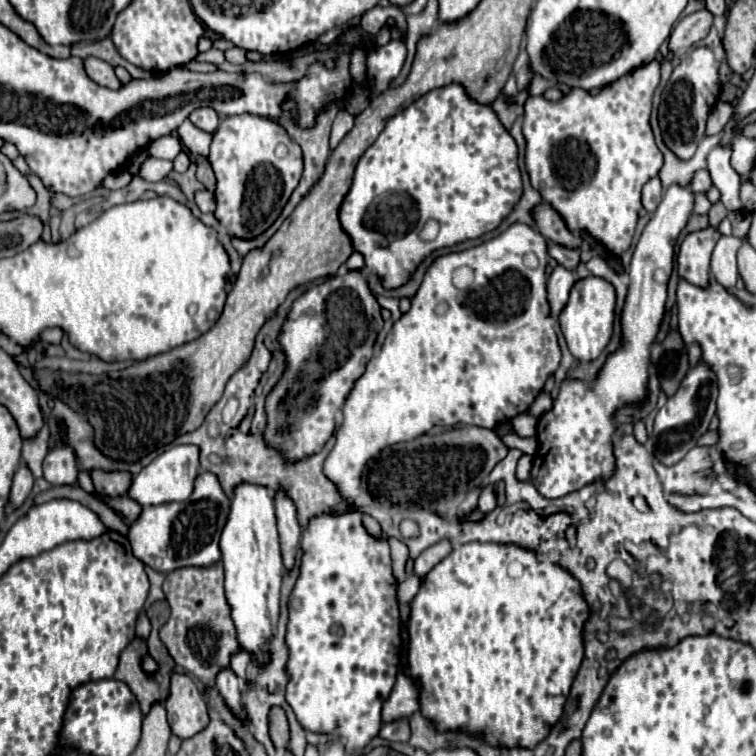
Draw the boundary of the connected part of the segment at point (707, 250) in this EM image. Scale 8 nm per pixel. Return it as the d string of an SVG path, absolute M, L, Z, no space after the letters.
M714 226L692 232L684 238L678 250L678 274L694 286L706 288L710 280L710 258L720 232Z

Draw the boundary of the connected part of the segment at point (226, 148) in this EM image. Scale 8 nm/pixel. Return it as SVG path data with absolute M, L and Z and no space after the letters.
M242 114L220 118L208 162L216 174L216 218L232 236L254 238L280 214L302 174L300 146L270 118Z

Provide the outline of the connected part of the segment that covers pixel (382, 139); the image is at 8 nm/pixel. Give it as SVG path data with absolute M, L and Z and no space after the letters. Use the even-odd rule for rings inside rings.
M450 84L446 88L438 88L432 90L428 94L424 94L422 98L418 98L414 104L410 104L406 110L402 110L400 114L396 114L394 118L388 120L386 128L382 130L382 134L378 136L378 140L362 154L356 172L354 172L354 180L352 180L352 188L348 192L348 196L344 198L342 206L340 206L340 222L342 228L350 234L354 248L364 256L366 266L376 270L384 282L384 286L388 288L396 288L400 286L404 280L408 280L408 276L416 270L416 266L420 264L420 260L424 256L428 256L432 250L436 248L444 248L444 246L454 246L458 242L464 240L472 240L472 238L480 238L486 232L492 232L494 228L498 228L498 224L510 214L510 210L514 208L514 204L518 202L518 198L522 196L522 178L520 178L520 170L518 170L518 148L514 138L506 132L506 128L500 124L500 120L496 118L494 110L490 106L478 106L476 102L470 102L462 90L462 86L458 84ZM426 220L438 220L440 222L440 232L436 236L436 240L432 242L424 242L416 236L416 226L424 224Z

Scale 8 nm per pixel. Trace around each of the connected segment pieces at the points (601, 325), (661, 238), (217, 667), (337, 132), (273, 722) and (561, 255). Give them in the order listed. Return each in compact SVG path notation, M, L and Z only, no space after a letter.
M586 276L574 282L570 298L560 312L560 330L566 338L566 344L576 360L594 360L606 348L614 328L614 304L616 294L614 286L600 276Z
M670 186L668 192L664 194L658 210L652 214L650 222L646 224L636 250L632 254L630 262L630 286L628 286L628 296L622 308L620 324L622 324L622 342L620 348L612 354L608 354L602 370L596 374L592 382L584 382L578 378L566 378L560 386L558 396L552 402L552 408L538 418L536 426L536 440L538 440L538 450L532 458L532 470L530 470L530 482L536 486L536 490L544 498L564 498L588 484L594 482L606 482L614 476L616 472L616 456L614 456L614 438L616 438L616 412L622 408L640 408L648 402L650 390L648 390L648 368L650 368L650 354L652 346L656 344L656 336L660 332L660 324L664 318L664 308L666 308L666 284L674 268L674 246L678 242L680 232L684 230L688 218L692 214L692 192L688 188L680 186Z
M218 560L216 564L204 568L188 566L174 570L166 576L162 588L172 614L160 630L160 638L174 662L210 690L216 684L218 674L230 666L230 658L242 652L232 620L232 606L228 604L224 592L224 564Z
M342 108L342 110L338 112L338 116L334 118L334 124L332 124L332 134L330 134L330 144L332 144L332 148L346 136L346 132L348 132L352 126L354 126L354 118Z
M278 706L270 708L268 734L270 734L270 740L276 748L286 748L288 746L288 720L286 720L284 710L278 708Z
M554 242L548 244L548 254L550 254L558 264L562 264L562 266L566 266L566 268L570 268L570 270L574 270L574 268L578 266L578 262L580 262L580 250L576 250L576 248L566 248L566 246L560 246L560 244L554 244Z

